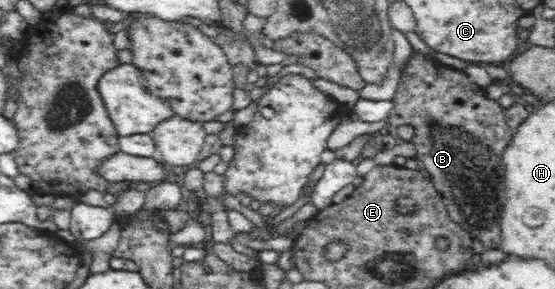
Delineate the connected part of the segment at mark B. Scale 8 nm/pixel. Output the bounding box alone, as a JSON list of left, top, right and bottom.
[388,56,513,251]

